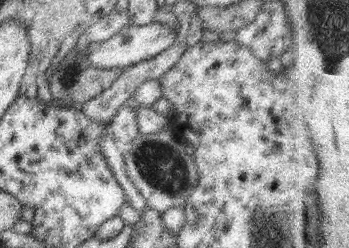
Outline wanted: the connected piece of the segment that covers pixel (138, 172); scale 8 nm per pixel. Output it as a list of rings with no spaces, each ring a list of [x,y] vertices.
[[[164,133],[164,143],[152,139],[146,134],[146,142],[140,147],[132,146],[131,142],[124,147],[124,163],[126,175],[144,197],[146,205],[160,213],[172,208],[183,206],[198,184],[198,169],[193,155],[186,153],[185,145],[173,133]]]

